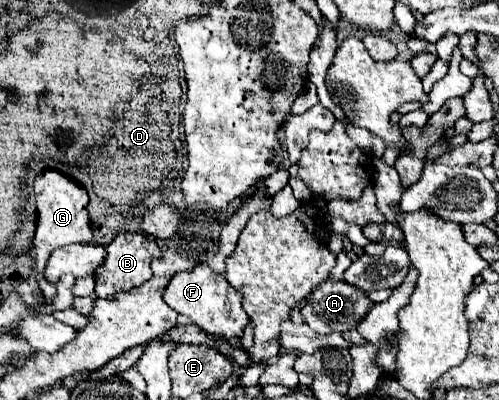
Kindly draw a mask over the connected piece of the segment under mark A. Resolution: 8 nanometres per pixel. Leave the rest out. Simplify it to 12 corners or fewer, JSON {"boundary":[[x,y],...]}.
{"boundary":[[321,282],[301,314],[317,334],[347,332],[375,306],[357,286]]}

